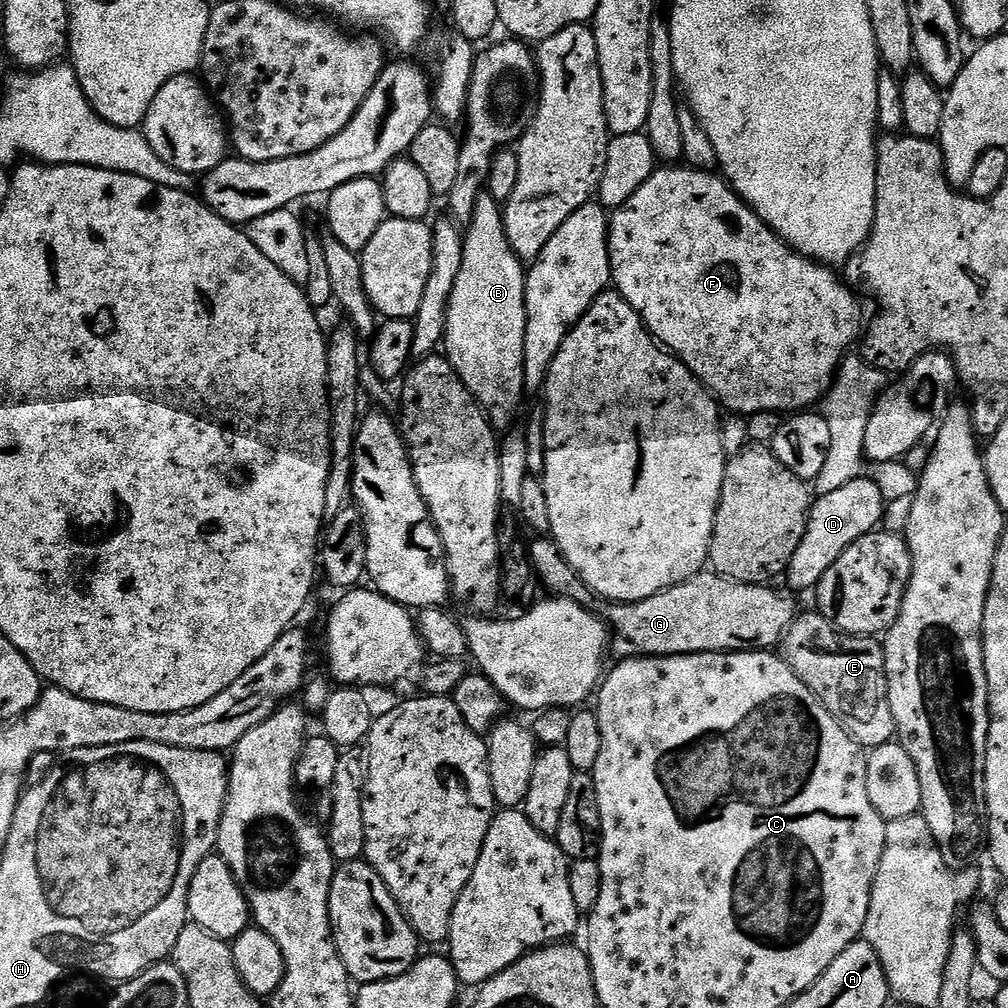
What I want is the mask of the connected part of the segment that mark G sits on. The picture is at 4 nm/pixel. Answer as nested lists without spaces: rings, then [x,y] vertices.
[[[701,570],[691,580],[682,582],[678,586],[668,588],[664,592],[654,594],[645,600],[639,600],[633,604],[618,604],[615,602],[609,603],[608,616],[606,615],[607,623],[610,625],[610,652],[616,658],[631,658],[633,656],[685,656],[686,654],[694,654],[695,652],[766,652],[776,647],[783,641],[784,635],[788,632],[788,627],[798,615],[798,607],[791,600],[793,597],[787,591],[775,592],[775,587],[765,586],[762,584],[743,584],[737,580],[728,580],[724,576],[718,575],[711,570]]]

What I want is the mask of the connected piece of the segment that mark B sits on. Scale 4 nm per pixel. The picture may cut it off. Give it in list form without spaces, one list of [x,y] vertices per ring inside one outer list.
[[[487,190],[480,193],[474,206],[472,223],[467,225],[464,236],[462,270],[454,281],[454,290],[450,290],[450,302],[446,306],[446,330],[442,345],[443,355],[450,366],[460,376],[468,392],[476,403],[486,410],[486,415],[493,425],[508,424],[520,396],[524,390],[524,343],[526,342],[526,298],[524,282],[525,265],[514,254],[504,230],[504,214],[501,201],[493,198]]]

